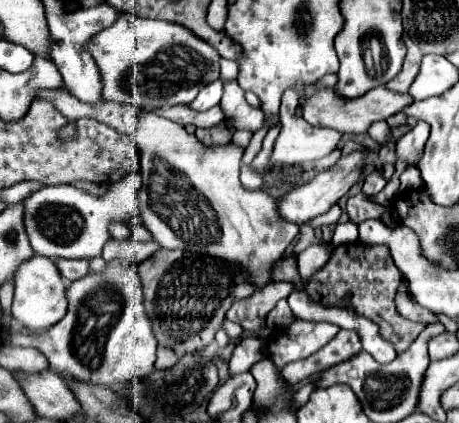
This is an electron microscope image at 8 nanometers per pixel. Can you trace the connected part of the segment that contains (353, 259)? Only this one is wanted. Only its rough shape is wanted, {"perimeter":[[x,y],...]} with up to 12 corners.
{"perimeter":[[386,245],[334,247],[308,283],[296,259],[274,281],[294,281],[312,301],[348,305],[404,353],[424,329],[396,313],[402,273]]}

